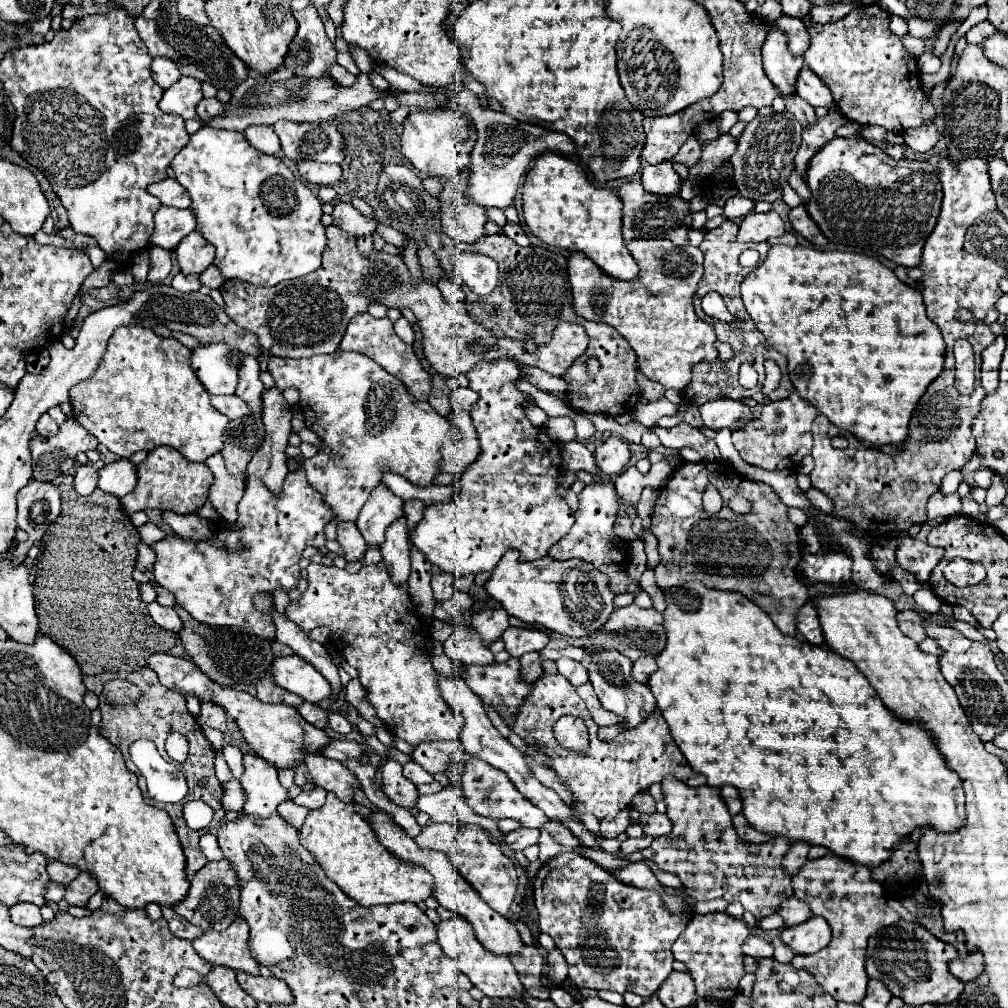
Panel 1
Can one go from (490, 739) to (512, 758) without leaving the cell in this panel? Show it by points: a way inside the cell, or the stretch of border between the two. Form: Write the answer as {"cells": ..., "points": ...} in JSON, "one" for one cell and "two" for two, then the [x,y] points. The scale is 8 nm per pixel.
{"cells":"one","points":[[502,746]]}

